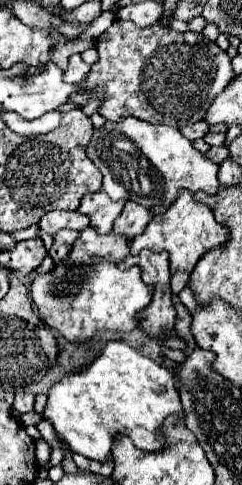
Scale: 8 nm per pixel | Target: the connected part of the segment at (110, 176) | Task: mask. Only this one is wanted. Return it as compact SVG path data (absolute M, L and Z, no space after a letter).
M136 118L122 122L106 122L104 128L94 130L88 146L88 158L98 166L104 176L102 190L116 200L132 200L140 206L170 206L180 190L206 192L208 196L220 190L216 178L218 166L198 152L188 138L174 126L148 124Z

